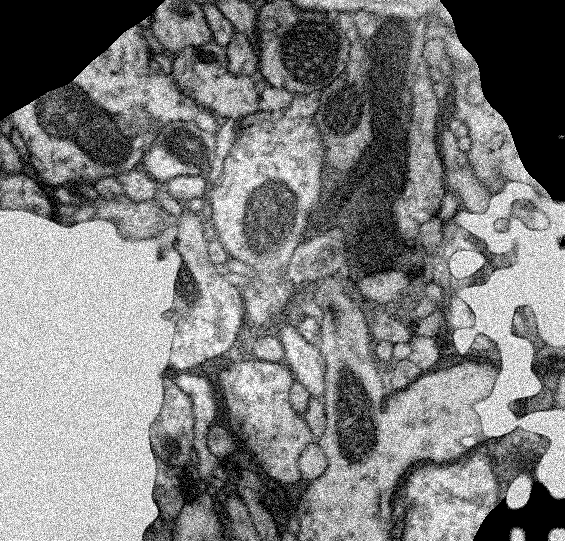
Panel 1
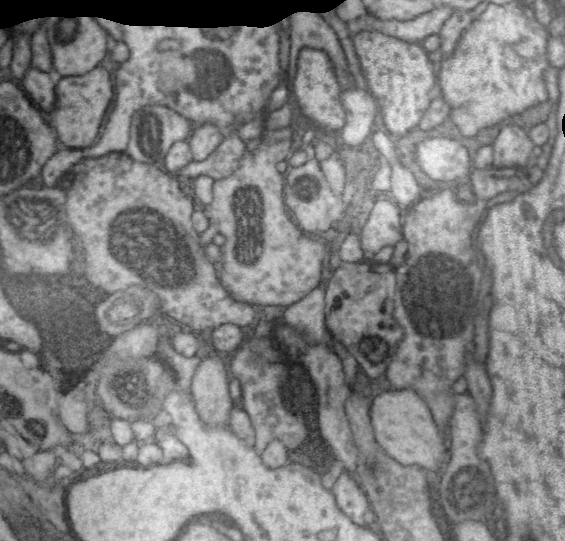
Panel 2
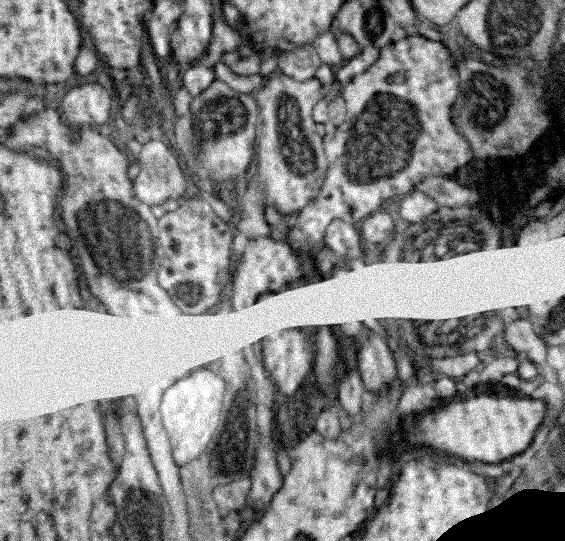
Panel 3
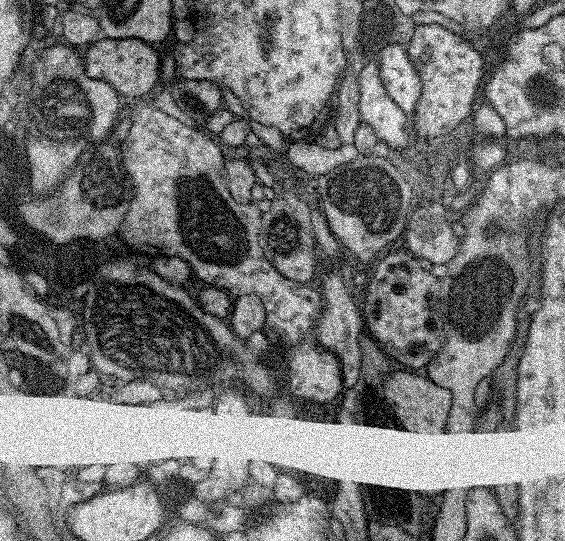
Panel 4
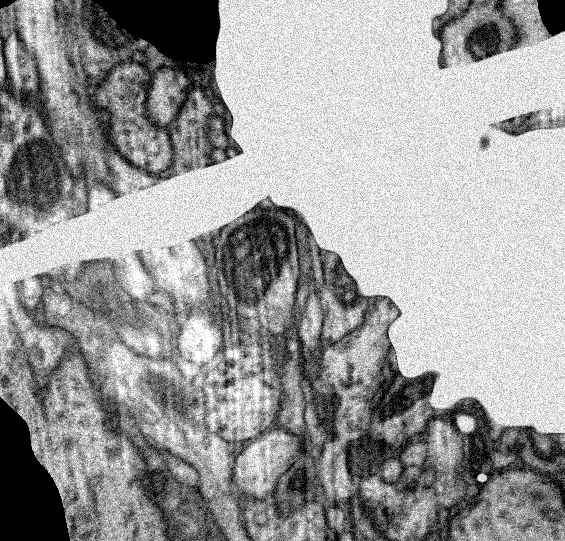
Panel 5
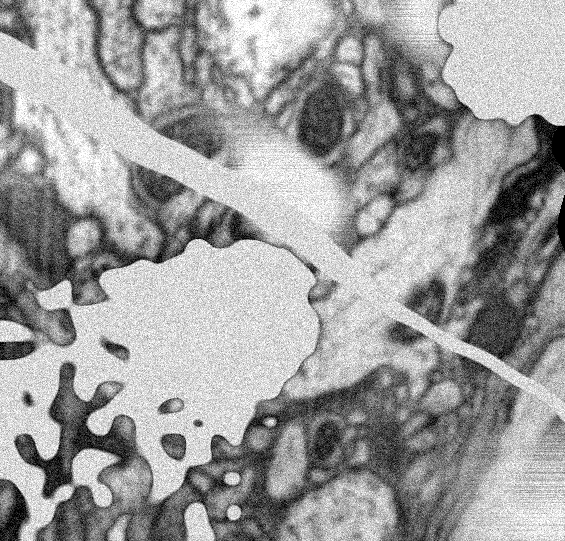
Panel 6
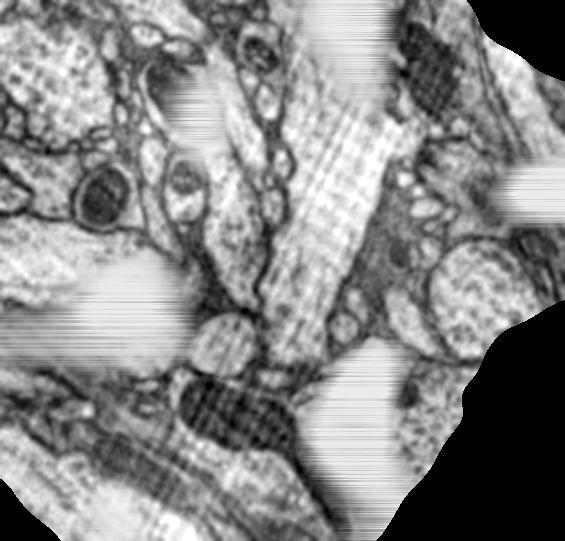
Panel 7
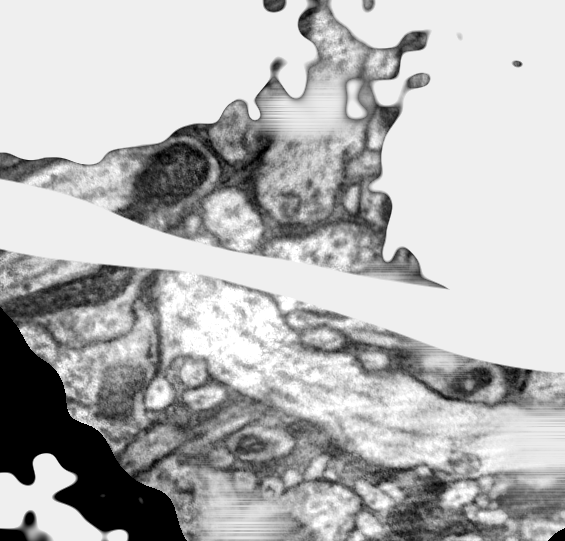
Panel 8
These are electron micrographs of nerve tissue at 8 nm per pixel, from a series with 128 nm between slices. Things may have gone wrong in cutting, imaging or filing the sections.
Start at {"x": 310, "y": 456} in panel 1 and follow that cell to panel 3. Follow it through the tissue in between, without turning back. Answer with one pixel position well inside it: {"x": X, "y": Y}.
{"x": 328, "y": 425}

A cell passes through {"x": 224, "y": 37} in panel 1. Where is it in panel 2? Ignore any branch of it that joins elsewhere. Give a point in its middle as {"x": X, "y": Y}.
{"x": 42, "y": 59}

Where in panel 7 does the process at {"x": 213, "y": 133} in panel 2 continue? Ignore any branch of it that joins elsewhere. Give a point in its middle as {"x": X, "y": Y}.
{"x": 176, "y": 49}

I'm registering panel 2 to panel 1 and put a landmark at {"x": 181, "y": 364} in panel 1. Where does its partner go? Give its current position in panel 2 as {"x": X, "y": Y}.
{"x": 306, "y": 289}

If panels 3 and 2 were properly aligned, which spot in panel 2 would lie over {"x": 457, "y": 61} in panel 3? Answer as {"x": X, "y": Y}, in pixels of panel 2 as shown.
{"x": 70, "y": 183}

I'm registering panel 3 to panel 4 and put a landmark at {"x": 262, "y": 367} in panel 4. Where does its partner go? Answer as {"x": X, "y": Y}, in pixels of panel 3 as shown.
{"x": 345, "y": 341}

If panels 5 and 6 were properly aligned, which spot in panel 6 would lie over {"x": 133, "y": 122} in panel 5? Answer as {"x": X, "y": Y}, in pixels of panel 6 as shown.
{"x": 110, "y": 34}

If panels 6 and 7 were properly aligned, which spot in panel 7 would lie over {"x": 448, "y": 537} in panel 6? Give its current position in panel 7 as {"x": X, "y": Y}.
{"x": 554, "y": 235}

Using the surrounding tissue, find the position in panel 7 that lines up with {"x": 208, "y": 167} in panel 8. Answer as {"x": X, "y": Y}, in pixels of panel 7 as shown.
{"x": 183, "y": 372}

